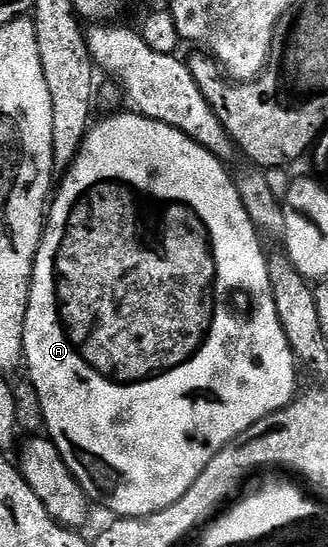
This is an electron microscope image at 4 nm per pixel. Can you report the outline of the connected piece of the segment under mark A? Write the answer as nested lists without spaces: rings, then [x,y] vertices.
[[[129,111],[122,112],[119,116],[110,116],[107,120],[100,121],[99,124],[97,121],[89,129],[74,163],[61,177],[62,185],[59,188],[57,185],[56,191],[53,193],[52,203],[48,208],[48,219],[44,224],[42,242],[38,246],[38,253],[34,259],[34,273],[30,275],[30,301],[26,311],[24,338],[22,339],[24,364],[30,367],[28,379],[36,386],[36,394],[40,394],[40,406],[44,406],[44,428],[49,439],[53,440],[54,445],[58,447],[64,462],[68,462],[68,470],[72,470],[72,474],[82,483],[82,488],[91,501],[98,503],[99,500],[108,511],[115,512],[113,515],[118,518],[147,516],[153,512],[162,512],[168,506],[172,506],[172,502],[184,498],[184,494],[188,494],[192,482],[196,482],[196,478],[200,478],[204,466],[208,466],[208,462],[212,462],[212,458],[216,458],[216,454],[220,454],[220,450],[224,450],[224,446],[228,446],[236,437],[244,434],[244,430],[256,426],[256,422],[260,422],[260,418],[264,418],[270,412],[280,411],[281,408],[286,407],[291,400],[295,399],[296,391],[294,392],[294,387],[298,384],[299,372],[296,367],[294,352],[288,346],[288,338],[284,334],[284,326],[280,322],[280,314],[276,310],[274,291],[270,281],[268,252],[262,249],[260,241],[254,240],[256,229],[248,210],[243,209],[244,202],[240,202],[235,177],[233,175],[230,177],[226,173],[225,166],[227,165],[221,159],[210,153],[205,146],[195,142],[192,137],[185,136],[180,130],[165,125],[162,121],[150,120],[137,111]]]

